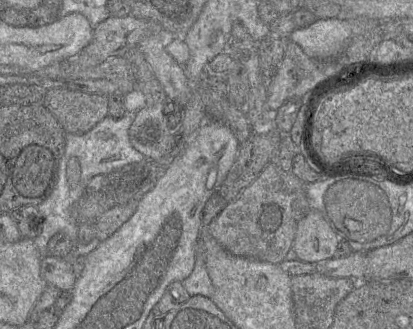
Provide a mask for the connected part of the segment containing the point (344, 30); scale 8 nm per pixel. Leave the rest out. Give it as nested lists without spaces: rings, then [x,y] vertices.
[[[338,18],[318,19],[305,28],[296,28],[289,41],[298,44],[310,57],[329,60],[340,55],[352,35],[349,20]]]

